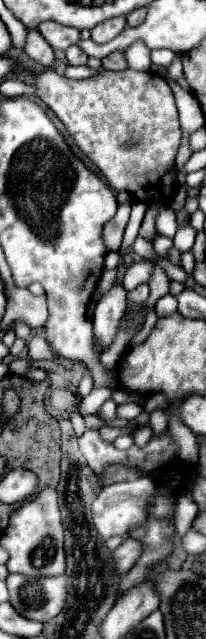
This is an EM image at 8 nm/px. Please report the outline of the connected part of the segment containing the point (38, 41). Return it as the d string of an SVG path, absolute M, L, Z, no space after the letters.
M27 28L27 42L25 42L25 54L33 58L35 62L43 66L51 66L55 60L53 48L45 42L41 32L37 28Z

